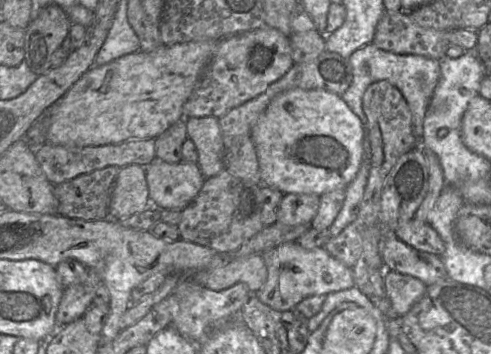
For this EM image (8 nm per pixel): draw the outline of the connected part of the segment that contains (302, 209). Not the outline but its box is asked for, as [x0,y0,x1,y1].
[276,194,320,226]

